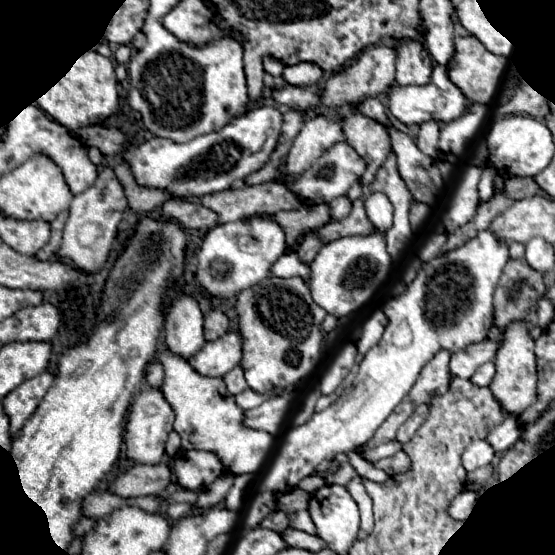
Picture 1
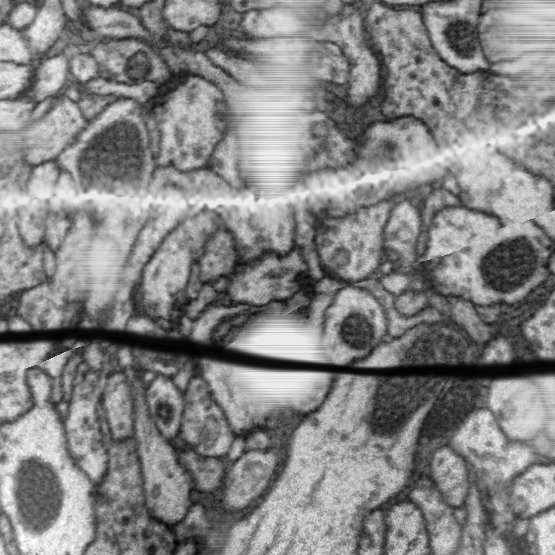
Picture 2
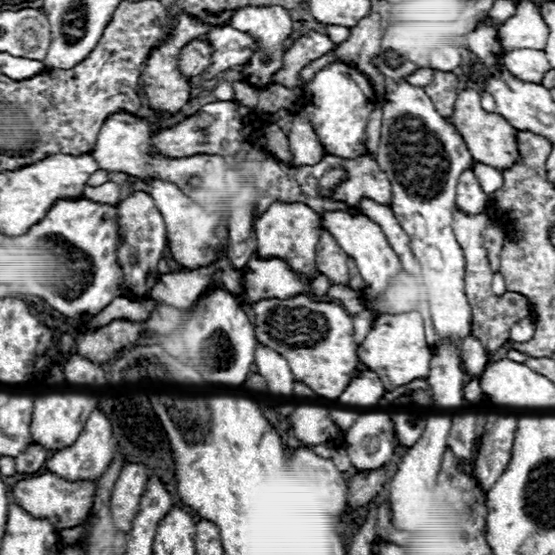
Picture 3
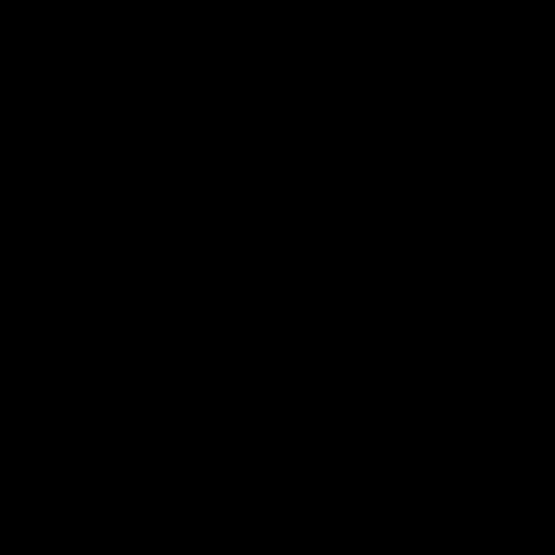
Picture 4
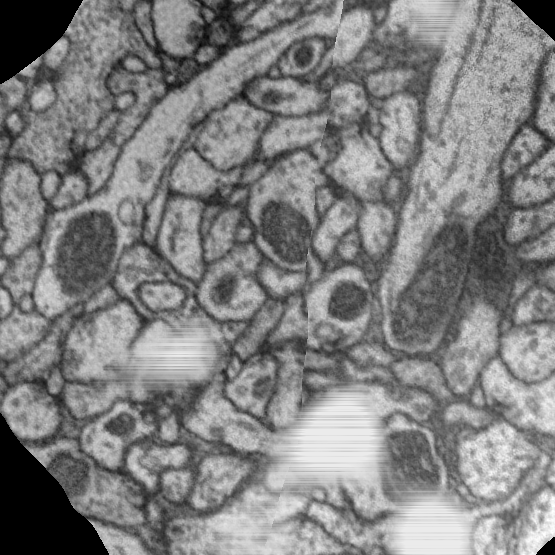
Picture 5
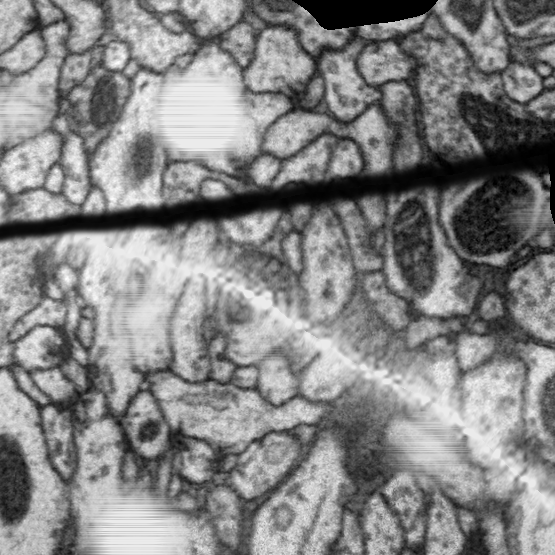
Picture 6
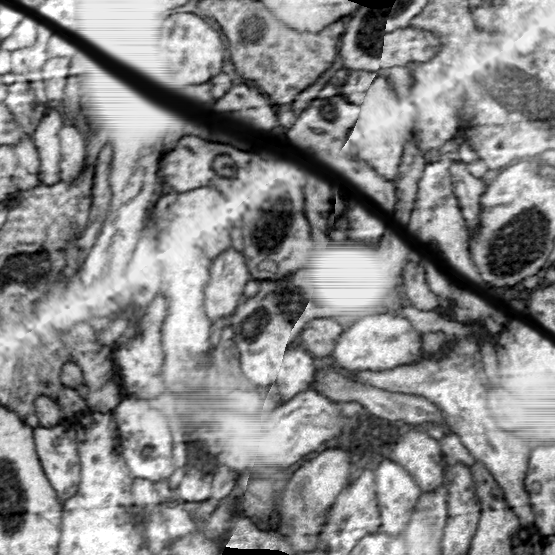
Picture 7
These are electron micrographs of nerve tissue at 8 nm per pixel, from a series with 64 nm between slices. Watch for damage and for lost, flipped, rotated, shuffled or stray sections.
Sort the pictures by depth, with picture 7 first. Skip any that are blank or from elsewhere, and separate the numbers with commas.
7, 6, 1, 5, 3, 2

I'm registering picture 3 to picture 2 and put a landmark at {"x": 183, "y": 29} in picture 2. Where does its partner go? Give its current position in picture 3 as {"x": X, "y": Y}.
{"x": 347, "y": 23}

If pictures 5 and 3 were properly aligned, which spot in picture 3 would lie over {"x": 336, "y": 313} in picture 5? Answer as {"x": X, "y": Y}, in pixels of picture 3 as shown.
{"x": 216, "y": 333}

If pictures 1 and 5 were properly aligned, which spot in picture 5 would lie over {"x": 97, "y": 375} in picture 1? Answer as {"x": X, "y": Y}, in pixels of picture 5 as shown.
{"x": 455, "y": 182}

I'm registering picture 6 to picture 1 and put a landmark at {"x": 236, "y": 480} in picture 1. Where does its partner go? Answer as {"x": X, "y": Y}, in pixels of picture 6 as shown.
{"x": 166, "y": 432}

